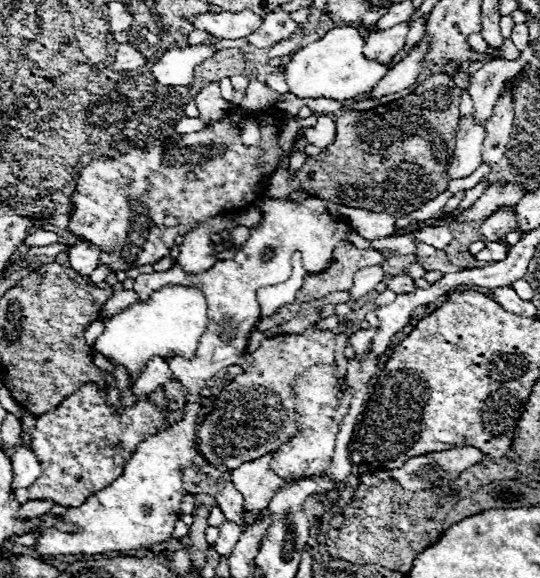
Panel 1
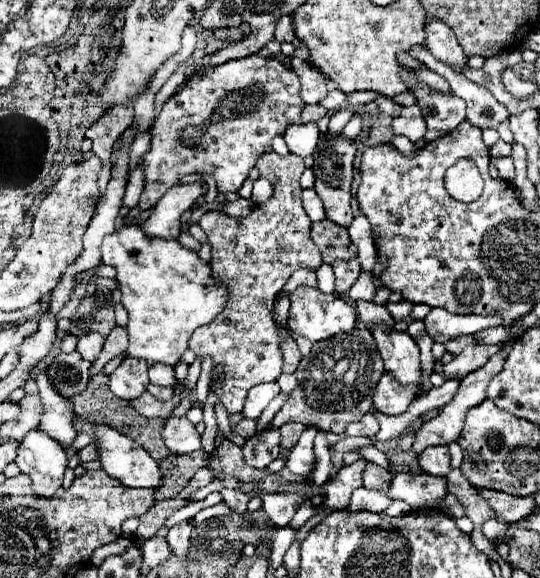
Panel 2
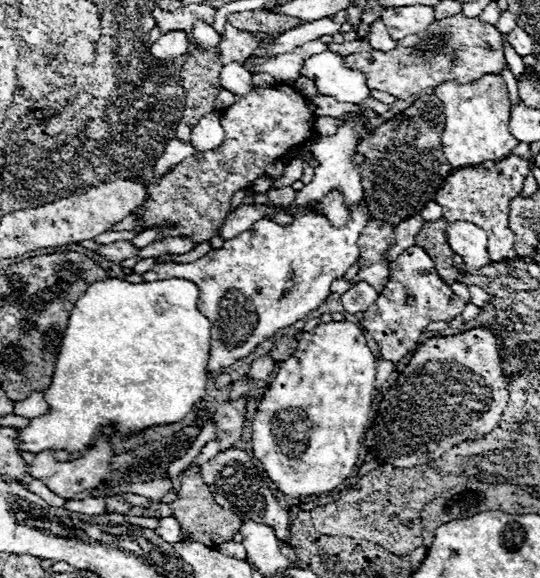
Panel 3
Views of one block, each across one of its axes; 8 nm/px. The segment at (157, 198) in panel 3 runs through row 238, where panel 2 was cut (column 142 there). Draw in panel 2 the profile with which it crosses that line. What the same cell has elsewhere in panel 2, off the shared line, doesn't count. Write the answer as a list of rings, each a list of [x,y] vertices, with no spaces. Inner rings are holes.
[[[252,54],[250,58],[226,62],[210,70],[198,70],[190,80],[164,104],[152,126],[152,144],[144,154],[146,186],[140,196],[140,210],[152,208],[166,190],[180,182],[180,176],[194,172],[208,172],[214,176],[218,190],[238,192],[248,172],[256,166],[258,158],[272,152],[274,136],[284,134],[288,124],[298,124],[304,102],[300,98],[300,80],[292,68],[282,64],[278,58],[266,58]]]

